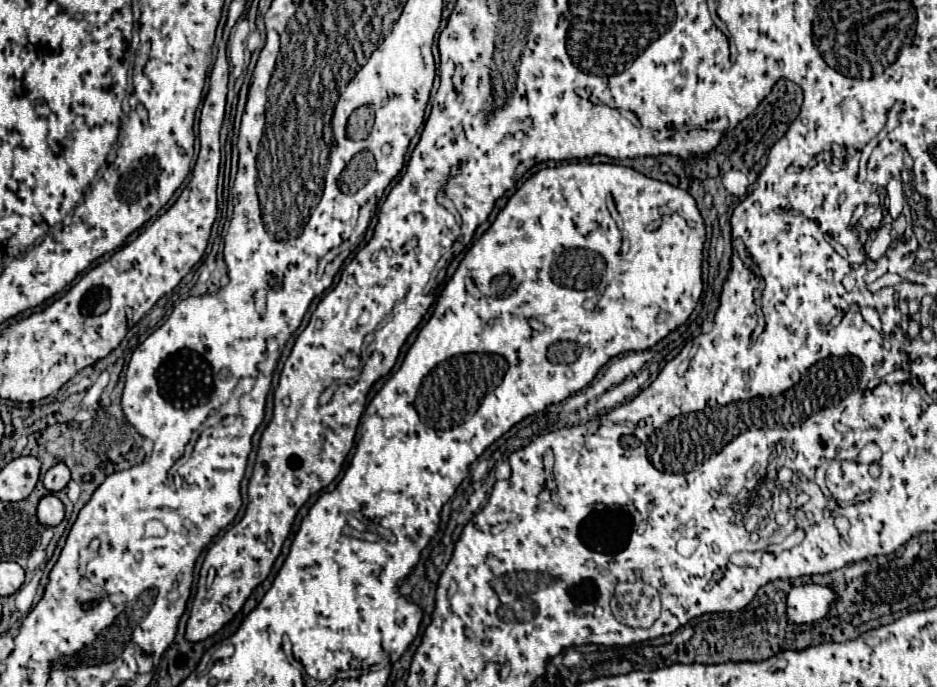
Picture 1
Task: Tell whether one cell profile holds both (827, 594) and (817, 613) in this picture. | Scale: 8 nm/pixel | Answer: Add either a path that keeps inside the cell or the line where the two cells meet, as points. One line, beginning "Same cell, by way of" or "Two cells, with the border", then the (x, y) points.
Same cell, by way of (820, 601)

